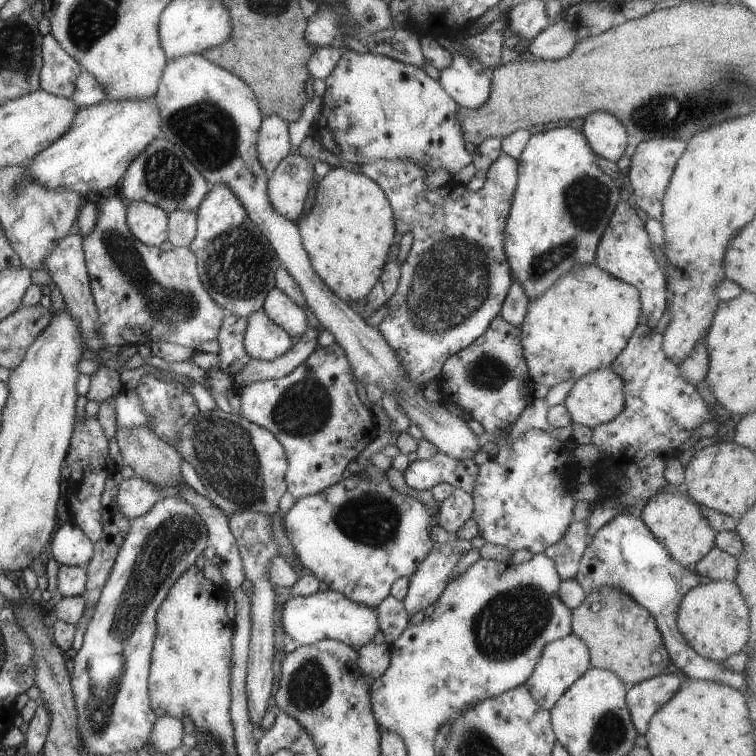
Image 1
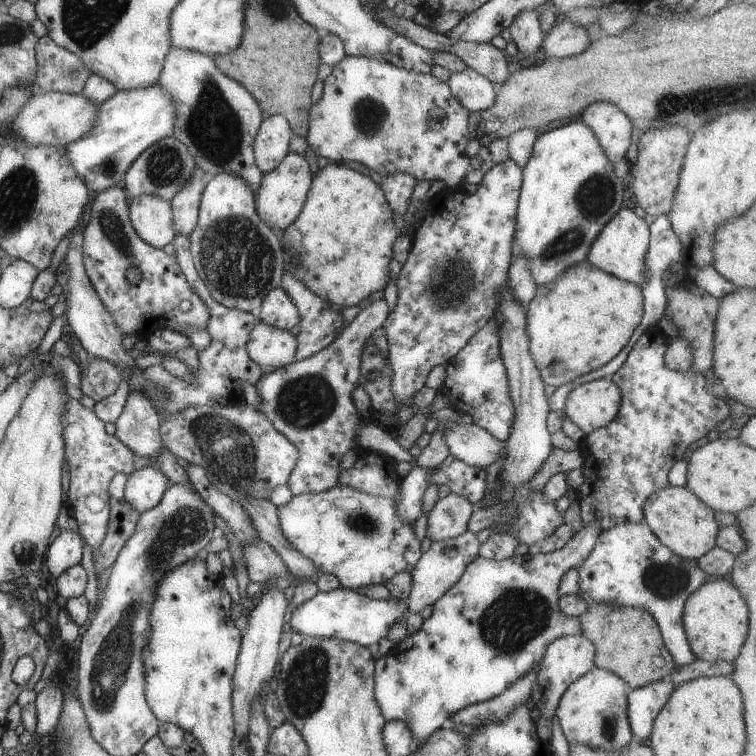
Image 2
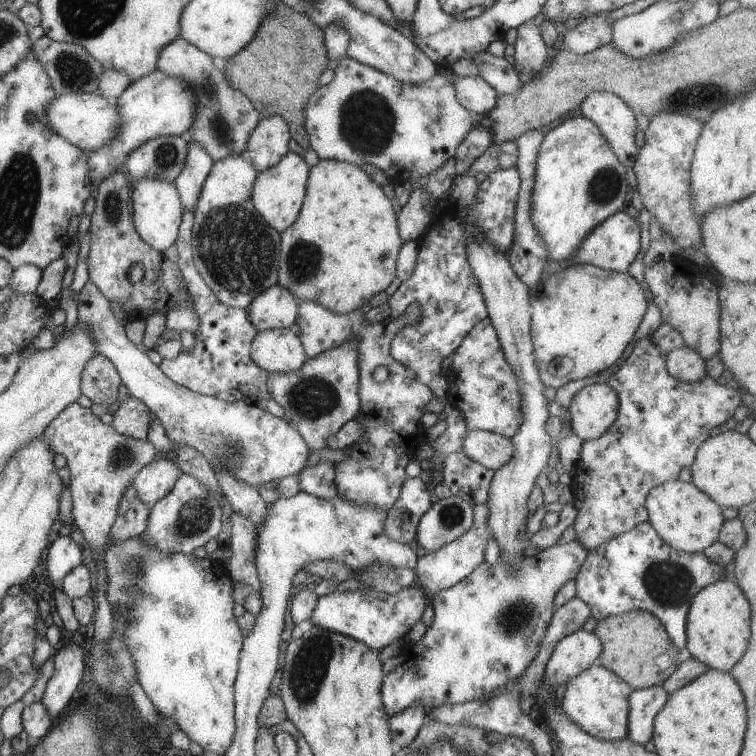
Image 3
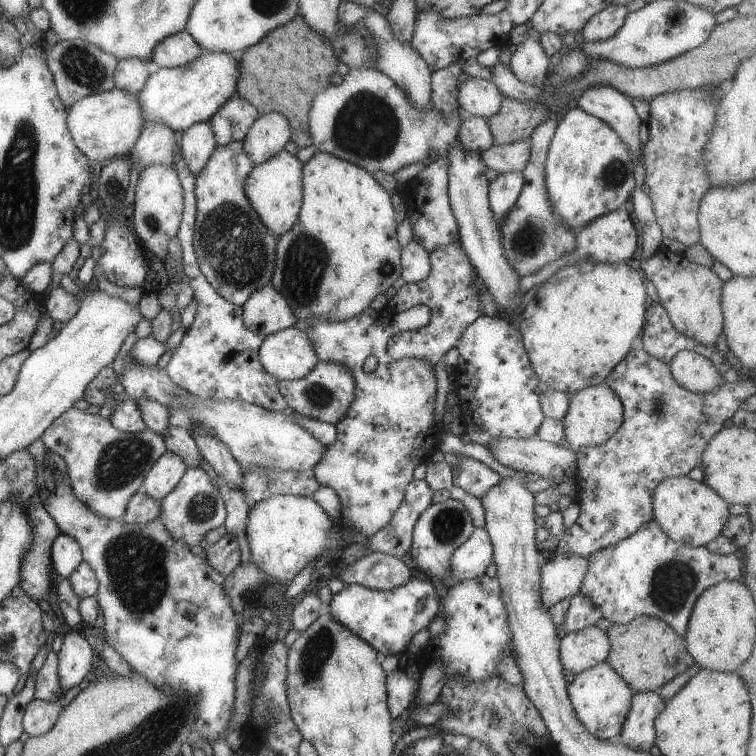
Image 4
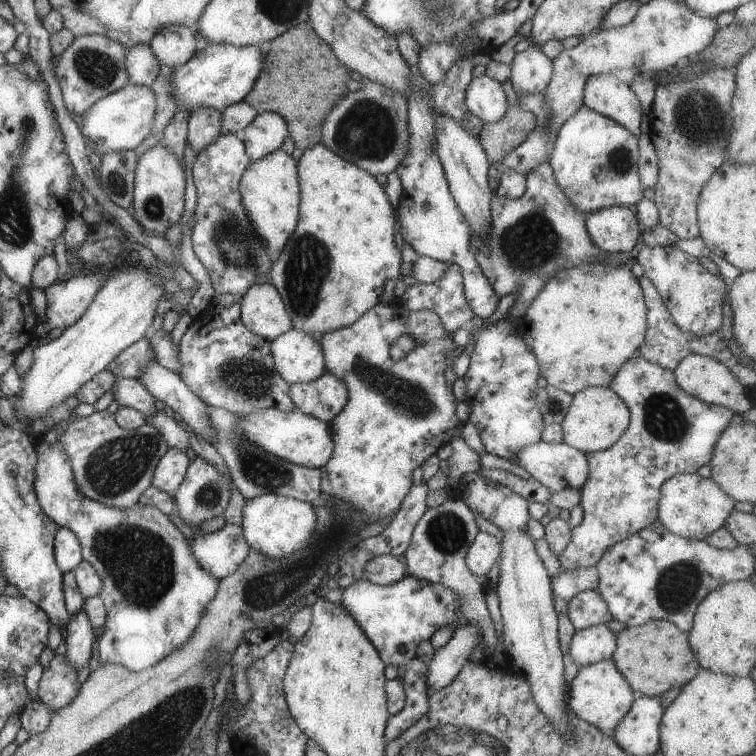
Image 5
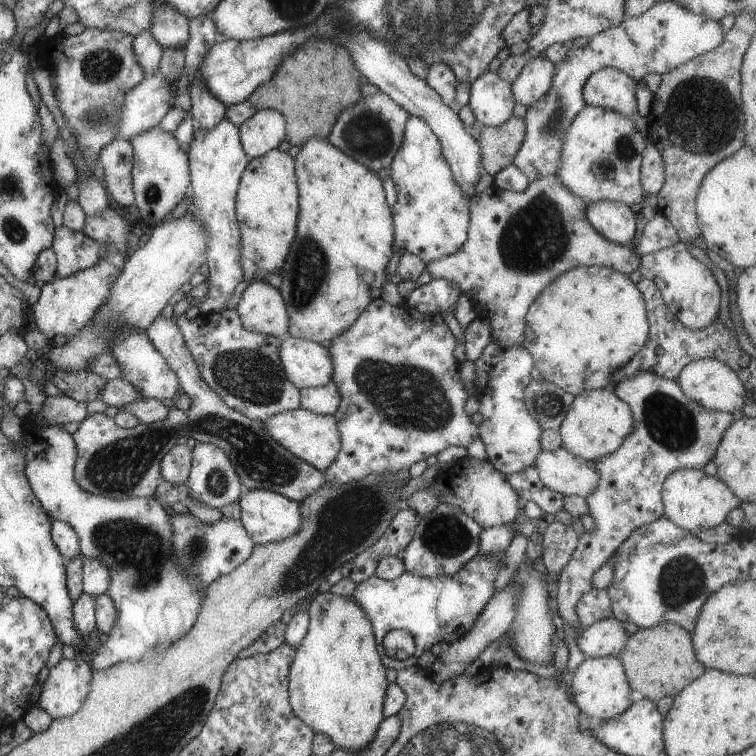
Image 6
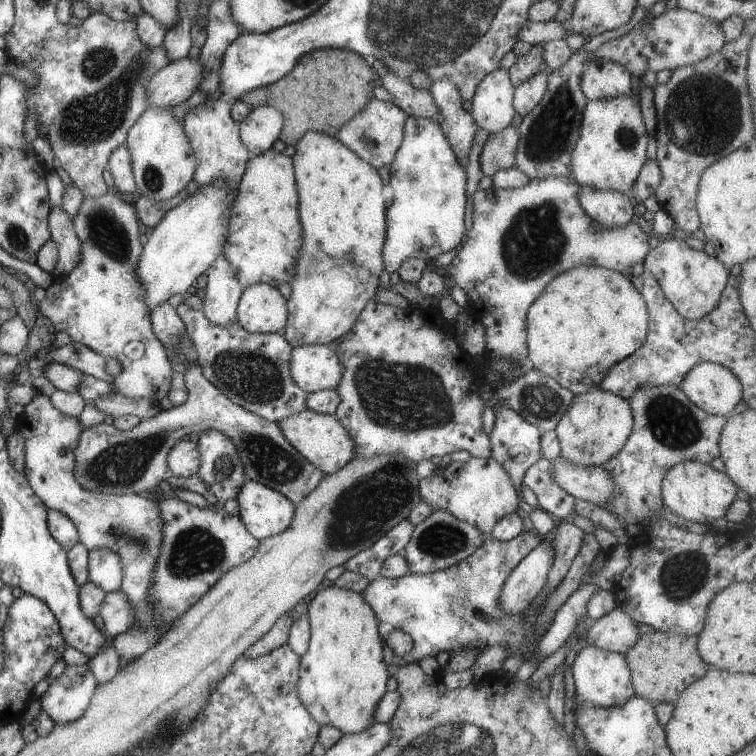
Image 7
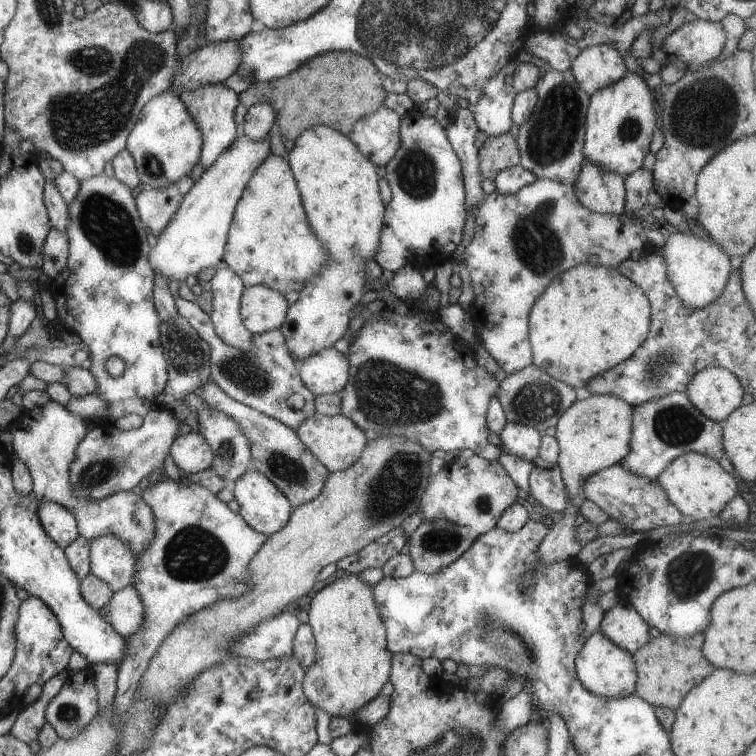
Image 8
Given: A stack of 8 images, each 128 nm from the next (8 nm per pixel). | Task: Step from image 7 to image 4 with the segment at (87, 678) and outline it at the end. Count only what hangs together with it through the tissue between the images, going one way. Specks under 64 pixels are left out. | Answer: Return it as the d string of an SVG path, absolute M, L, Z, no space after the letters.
M50 651L38 675L35 676L34 699L52 702L64 696L58 676L59 658Z

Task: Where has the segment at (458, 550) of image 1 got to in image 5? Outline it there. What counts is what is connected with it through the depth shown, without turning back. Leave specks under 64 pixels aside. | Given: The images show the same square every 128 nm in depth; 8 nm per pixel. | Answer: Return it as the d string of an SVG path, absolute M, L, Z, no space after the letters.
M480 531L470 545L466 555L469 571L483 579L490 568L499 562L501 556L501 540Z

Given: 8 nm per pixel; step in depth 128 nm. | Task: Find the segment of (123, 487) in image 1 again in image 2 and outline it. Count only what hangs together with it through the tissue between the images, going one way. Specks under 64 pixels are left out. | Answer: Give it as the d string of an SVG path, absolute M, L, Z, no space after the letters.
M157 464L136 469L128 475L125 499L132 509L142 514L162 500L170 484L170 479Z

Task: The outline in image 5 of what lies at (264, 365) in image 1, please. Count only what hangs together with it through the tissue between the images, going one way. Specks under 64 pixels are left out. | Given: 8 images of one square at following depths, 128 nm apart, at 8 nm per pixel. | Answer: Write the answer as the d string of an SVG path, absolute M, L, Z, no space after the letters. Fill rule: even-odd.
M377 302L350 326L323 334L320 342L327 372L345 382L348 400L330 422L335 445L330 459L320 468L321 492L346 500L362 516L365 524L375 523L386 516L392 518L412 488L414 469L462 430L463 423L456 416L458 401L444 375L446 358L458 349L453 336L443 327L435 312L428 309L410 311L400 302ZM403 337L418 340L418 344L400 360L392 360L390 345Z

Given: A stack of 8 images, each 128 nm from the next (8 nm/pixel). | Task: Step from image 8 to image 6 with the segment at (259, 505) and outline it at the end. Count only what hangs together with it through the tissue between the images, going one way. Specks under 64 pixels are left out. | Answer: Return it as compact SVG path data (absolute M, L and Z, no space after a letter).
M252 489L238 501L241 506L240 519L255 544L278 542L300 530L302 515L299 503L281 494L266 489Z

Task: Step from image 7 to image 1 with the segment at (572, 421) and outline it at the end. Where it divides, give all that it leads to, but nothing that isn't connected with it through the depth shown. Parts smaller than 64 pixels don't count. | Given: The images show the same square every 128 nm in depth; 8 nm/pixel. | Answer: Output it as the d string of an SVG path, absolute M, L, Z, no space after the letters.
M610 366L603 367L576 379L563 404L574 423L594 429L600 424L611 422L624 410L626 402L623 386L619 374L616 374Z

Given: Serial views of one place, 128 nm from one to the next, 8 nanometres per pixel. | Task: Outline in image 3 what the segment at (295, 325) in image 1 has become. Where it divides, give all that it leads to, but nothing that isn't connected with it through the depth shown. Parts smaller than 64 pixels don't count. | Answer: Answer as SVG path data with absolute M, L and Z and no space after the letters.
M279 284L267 288L247 306L250 322L257 331L283 329L297 322L298 300Z

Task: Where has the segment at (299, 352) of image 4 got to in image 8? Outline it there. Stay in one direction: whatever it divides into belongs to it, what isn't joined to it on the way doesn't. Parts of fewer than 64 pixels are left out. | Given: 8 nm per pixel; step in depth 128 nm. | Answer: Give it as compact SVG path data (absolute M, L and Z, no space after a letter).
M335 348L322 349L298 366L300 378L315 396L340 394L350 378L347 353Z

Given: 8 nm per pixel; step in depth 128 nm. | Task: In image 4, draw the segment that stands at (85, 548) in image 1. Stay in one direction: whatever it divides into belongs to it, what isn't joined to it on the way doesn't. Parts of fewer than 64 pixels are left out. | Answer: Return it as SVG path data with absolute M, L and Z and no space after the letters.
M60 532L51 546L51 563L56 574L68 579L83 561L83 550L78 541Z

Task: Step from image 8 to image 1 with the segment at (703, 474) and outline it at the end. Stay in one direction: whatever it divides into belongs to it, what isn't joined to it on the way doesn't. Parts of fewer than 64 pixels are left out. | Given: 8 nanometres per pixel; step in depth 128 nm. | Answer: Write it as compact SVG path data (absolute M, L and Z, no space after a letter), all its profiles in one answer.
M658 493L646 502L640 518L670 556L686 569L693 569L715 547L717 533L694 501L690 502L683 494Z

